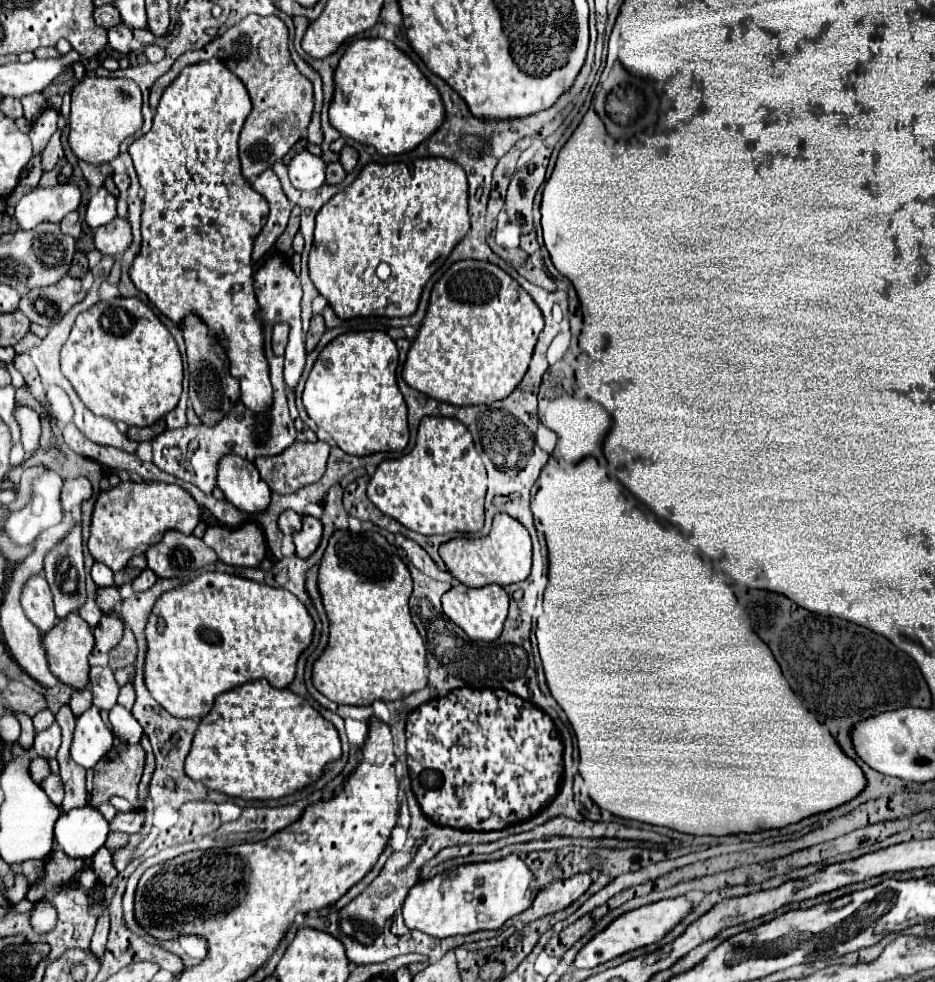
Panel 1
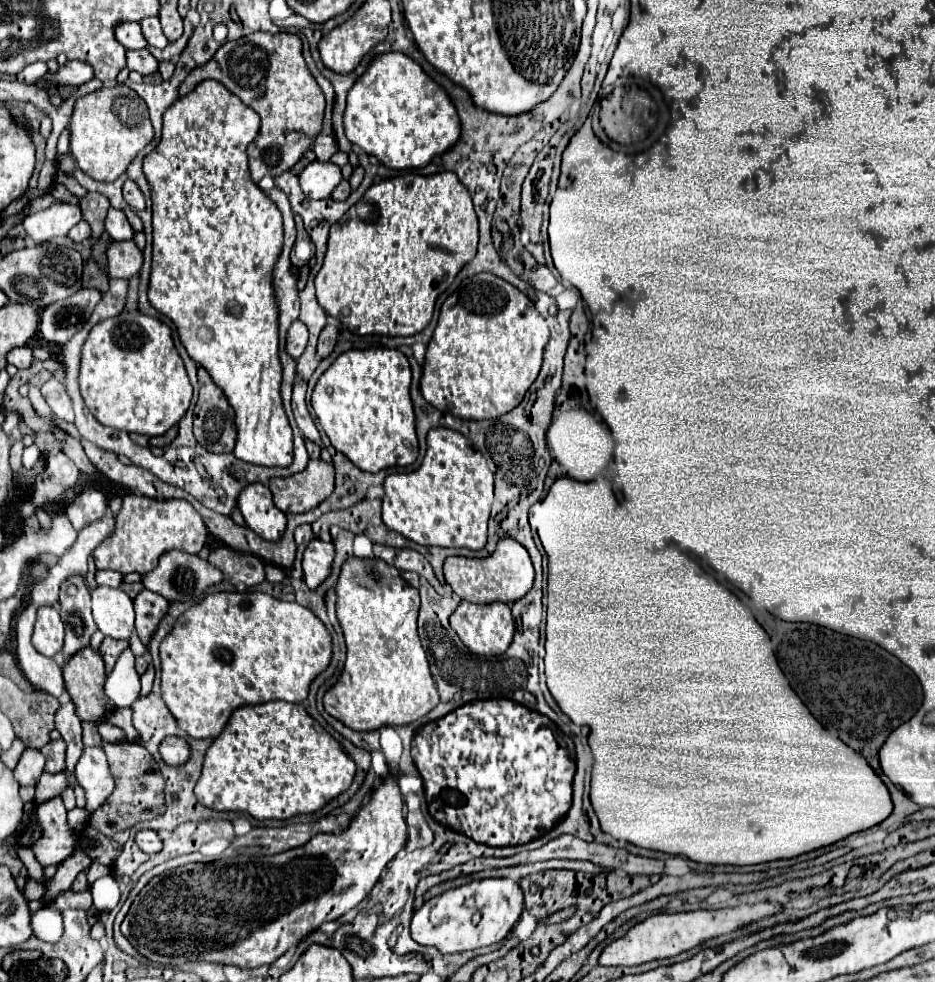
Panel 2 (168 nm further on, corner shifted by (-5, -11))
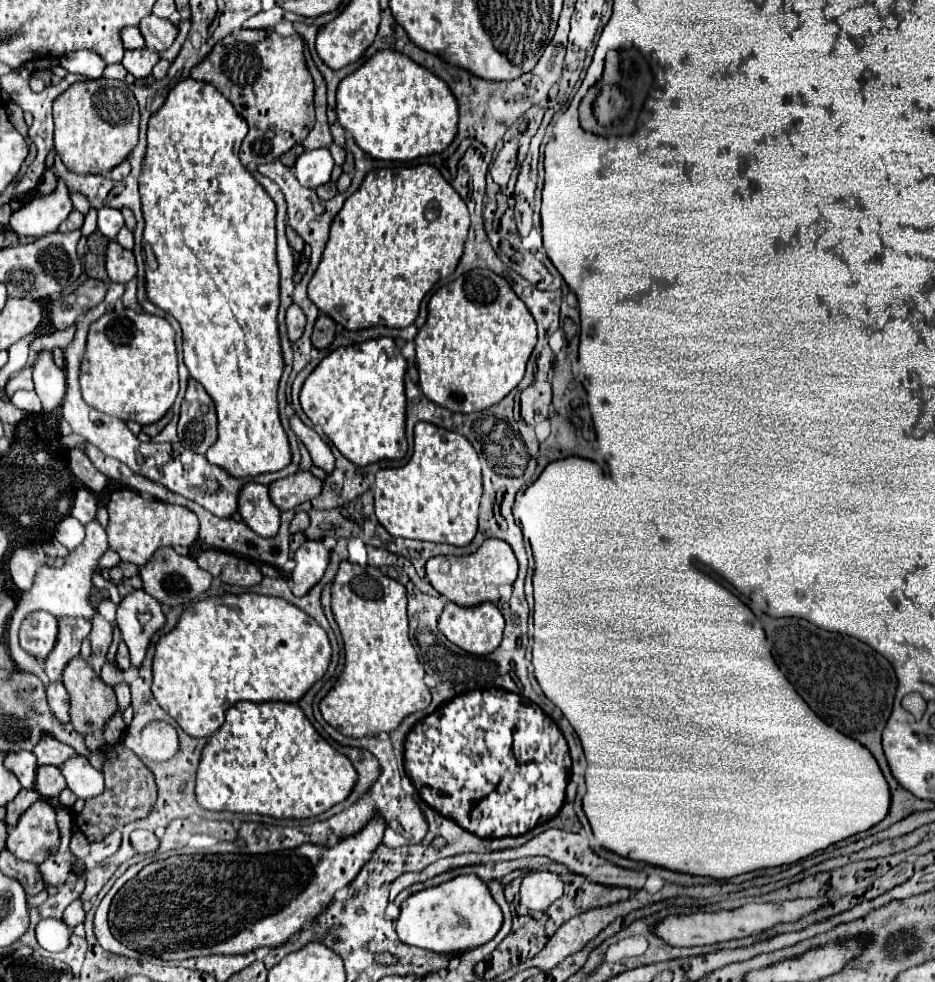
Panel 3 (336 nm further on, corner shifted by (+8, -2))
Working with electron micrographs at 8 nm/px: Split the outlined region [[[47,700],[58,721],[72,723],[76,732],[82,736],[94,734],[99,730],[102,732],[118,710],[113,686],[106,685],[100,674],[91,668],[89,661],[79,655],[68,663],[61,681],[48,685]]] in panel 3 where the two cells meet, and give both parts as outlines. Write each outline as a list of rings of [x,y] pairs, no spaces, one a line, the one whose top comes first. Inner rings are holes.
[[[76,656],[65,668],[61,681],[70,695],[70,717],[71,723],[79,735],[86,736],[94,732],[105,729],[118,710],[118,702],[113,690],[113,686],[106,685],[101,680],[100,674],[96,673],[89,661],[84,660],[82,656]]]
[[[62,681],[51,683],[47,687],[47,700],[49,700],[50,709],[58,721],[71,723],[70,717],[70,695]]]

